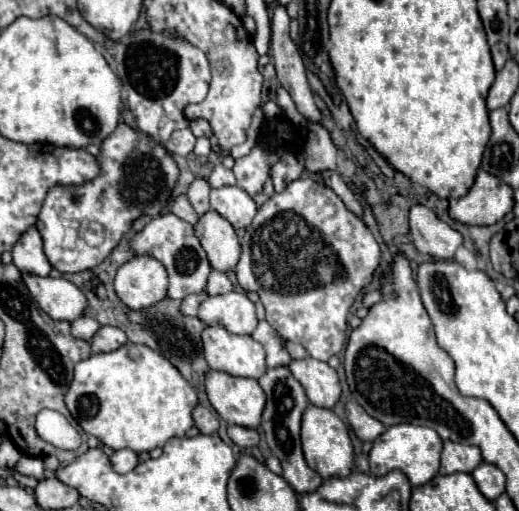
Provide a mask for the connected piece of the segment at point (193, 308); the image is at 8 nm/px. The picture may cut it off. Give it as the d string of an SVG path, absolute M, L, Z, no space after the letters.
M203 292L203 294L189 294L189 296L183 298L183 302L181 302L181 312L187 314L187 316L197 316L199 304L201 304L205 298L207 298L207 292Z

